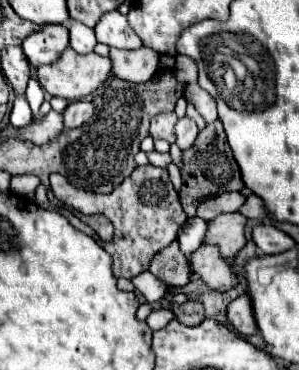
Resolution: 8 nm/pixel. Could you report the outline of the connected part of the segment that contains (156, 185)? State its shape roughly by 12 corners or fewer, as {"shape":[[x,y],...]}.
{"shape":[[137,167],[109,195],[51,189],[115,235],[113,275],[133,279],[187,221],[167,169]]}

